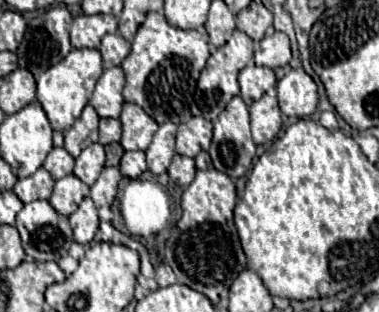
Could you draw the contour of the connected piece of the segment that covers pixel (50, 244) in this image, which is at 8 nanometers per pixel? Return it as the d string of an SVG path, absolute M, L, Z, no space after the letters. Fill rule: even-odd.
M48 200L24 204L16 228L28 256L38 262L58 262L74 242L68 218L58 214Z

